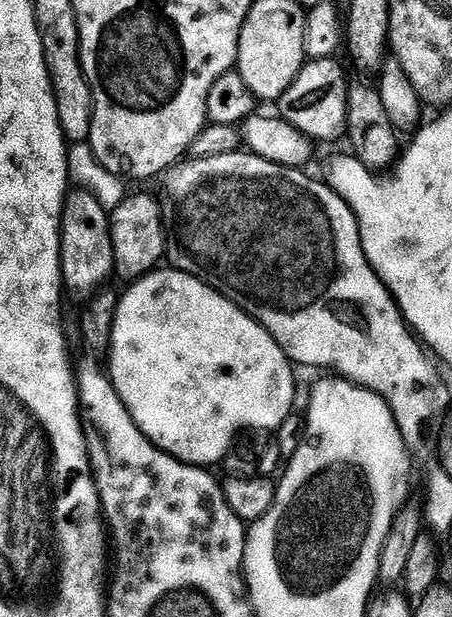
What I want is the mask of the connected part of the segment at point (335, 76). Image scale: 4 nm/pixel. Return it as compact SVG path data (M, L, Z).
M336 57L308 61L277 102L284 121L317 142L339 137L347 126L351 88L342 64L337 61Z

